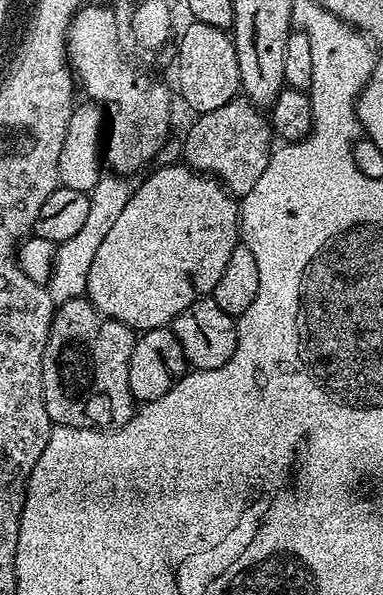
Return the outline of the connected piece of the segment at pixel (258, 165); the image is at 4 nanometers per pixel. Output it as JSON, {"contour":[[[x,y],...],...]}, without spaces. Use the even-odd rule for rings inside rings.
{"contour":[[[239,96],[213,112],[197,115],[193,120],[195,122],[186,130],[186,139],[180,142],[185,165],[200,174],[217,178],[235,196],[252,192],[264,168],[268,168],[270,155],[276,146],[276,135],[269,117],[249,98]]]}

